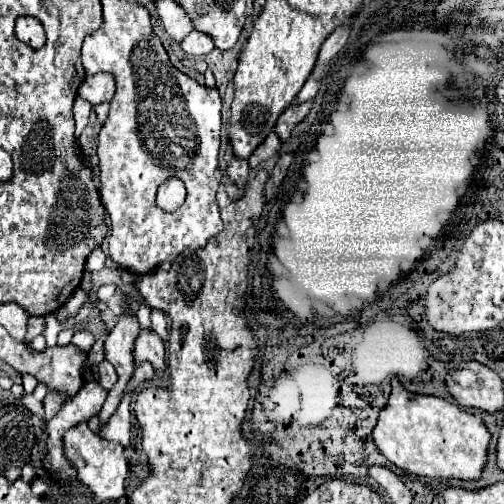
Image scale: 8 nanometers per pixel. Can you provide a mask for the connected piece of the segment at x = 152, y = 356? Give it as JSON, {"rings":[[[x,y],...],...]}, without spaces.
{"rings":[[[141,329],[135,341],[135,361],[151,361],[157,371],[165,367],[165,345],[153,329]]]}

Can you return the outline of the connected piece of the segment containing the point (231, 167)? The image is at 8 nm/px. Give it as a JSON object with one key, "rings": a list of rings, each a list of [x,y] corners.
{"rings":[[[231,157],[229,165],[227,165],[227,175],[229,179],[239,185],[239,187],[245,187],[247,183],[247,175],[249,175],[249,165],[247,165],[247,159],[239,159],[239,157]]]}

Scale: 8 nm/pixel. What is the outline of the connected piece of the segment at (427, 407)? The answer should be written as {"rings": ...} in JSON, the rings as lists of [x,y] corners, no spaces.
{"rings":[[[397,377],[391,379],[391,395],[373,429],[377,449],[399,469],[441,479],[479,479],[489,447],[489,431],[479,415],[467,413],[455,403],[433,395],[409,393]]]}

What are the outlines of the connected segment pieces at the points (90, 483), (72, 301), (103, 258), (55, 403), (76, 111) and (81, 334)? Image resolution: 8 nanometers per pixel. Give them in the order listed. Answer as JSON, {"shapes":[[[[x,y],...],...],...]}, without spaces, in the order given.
{"shapes":[[[[83,421],[69,429],[63,437],[63,453],[67,461],[75,467],[79,481],[89,489],[93,495],[93,503],[105,503],[119,499],[125,493],[125,479],[129,477],[129,463],[125,457],[125,447],[119,443],[107,443],[97,437],[89,425]]],[[[77,287],[77,291],[69,297],[69,301],[63,305],[63,309],[69,313],[69,315],[75,315],[79,309],[81,309],[81,305],[83,305],[83,301],[87,299],[89,295],[81,289],[81,287]]],[[[93,249],[91,255],[87,257],[87,271],[101,271],[107,265],[107,255],[103,253],[103,249]]],[[[47,391],[45,395],[45,401],[43,401],[43,411],[45,411],[45,421],[49,421],[51,417],[57,415],[57,411],[61,409],[61,405],[65,401],[69,401],[71,397],[63,395],[63,393],[53,393],[53,391]]],[[[77,97],[75,107],[73,107],[73,115],[75,115],[75,145],[79,145],[79,135],[87,127],[89,113],[91,113],[91,105],[87,101],[83,101],[81,97]]],[[[75,331],[75,335],[73,335],[71,343],[73,343],[73,345],[77,345],[81,351],[89,353],[89,349],[91,349],[91,347],[93,347],[93,343],[95,343],[95,335],[93,335],[91,331]]]]}

